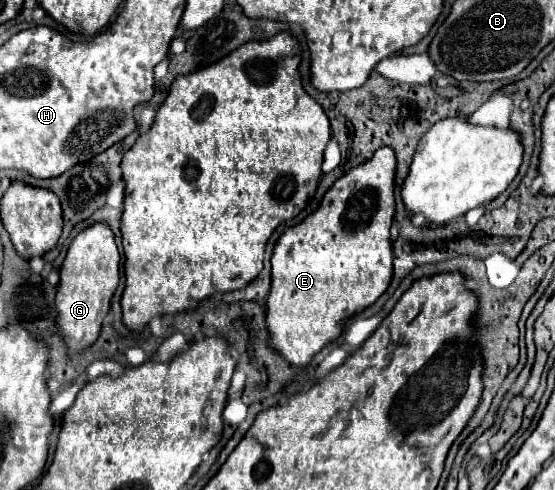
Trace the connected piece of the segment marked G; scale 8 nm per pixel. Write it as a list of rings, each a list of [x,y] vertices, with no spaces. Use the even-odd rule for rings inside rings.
[[[97,222],[85,230],[81,230],[65,256],[65,262],[59,270],[59,286],[57,286],[57,324],[63,332],[63,338],[69,346],[69,352],[77,352],[93,344],[101,332],[103,318],[107,316],[113,292],[119,284],[119,250],[115,244],[113,230]]]

